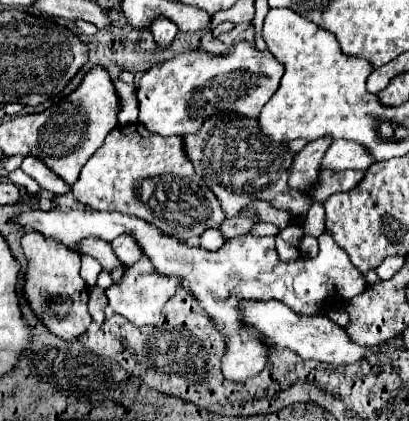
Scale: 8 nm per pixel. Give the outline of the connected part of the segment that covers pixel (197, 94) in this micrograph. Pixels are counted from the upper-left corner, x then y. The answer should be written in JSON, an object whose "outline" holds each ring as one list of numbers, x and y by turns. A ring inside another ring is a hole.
{"outline":[[247,42,235,44,225,56,213,56,201,50,177,54,173,60,157,64,141,76,137,86,139,124,145,124,149,132,159,136,183,136,197,132,203,120,219,110,257,118,261,108,277,92,283,72,283,64,277,64,269,50,259,52]]}

